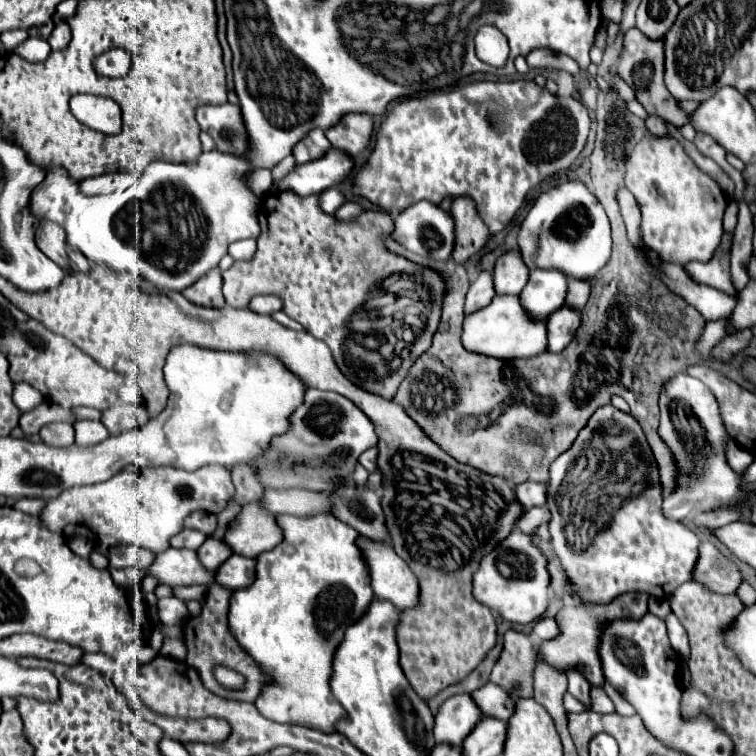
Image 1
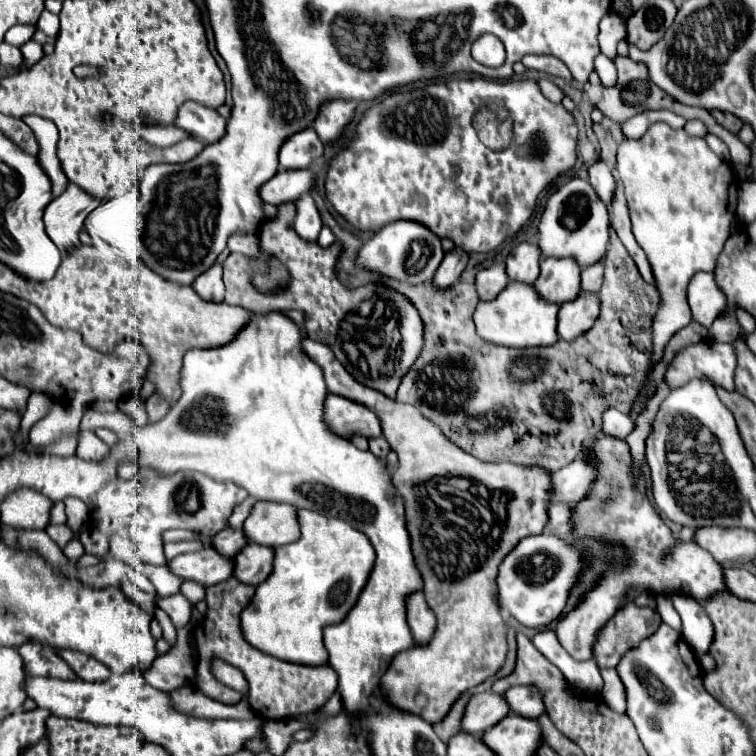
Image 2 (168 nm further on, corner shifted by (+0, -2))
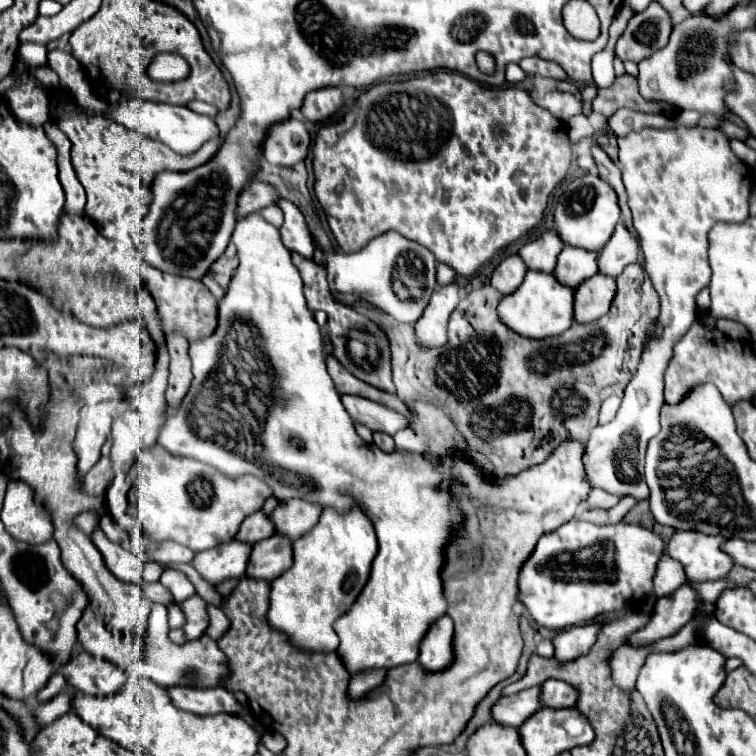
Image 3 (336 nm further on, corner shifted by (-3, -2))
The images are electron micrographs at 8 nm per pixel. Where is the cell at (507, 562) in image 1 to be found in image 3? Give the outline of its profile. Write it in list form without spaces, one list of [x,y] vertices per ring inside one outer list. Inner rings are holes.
[[[570,521],[554,533],[540,537],[534,553],[522,565],[522,573],[518,577],[518,601],[528,609],[532,621],[542,627],[560,631],[572,625],[584,625],[596,615],[620,609],[626,601],[638,603],[652,595],[652,577],[662,551],[662,539],[638,525],[594,525]]]

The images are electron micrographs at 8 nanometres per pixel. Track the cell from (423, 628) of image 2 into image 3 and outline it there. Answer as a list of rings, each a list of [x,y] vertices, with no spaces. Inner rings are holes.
[[[448,615],[438,617],[420,643],[418,663],[428,671],[440,671],[448,667],[452,661],[452,633],[452,619]]]

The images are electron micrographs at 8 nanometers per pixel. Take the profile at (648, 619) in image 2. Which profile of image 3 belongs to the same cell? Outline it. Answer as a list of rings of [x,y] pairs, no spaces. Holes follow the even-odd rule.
[[[686,583],[672,593],[672,597],[658,597],[650,621],[642,629],[634,631],[626,643],[632,647],[648,647],[664,637],[672,637],[692,619],[698,607],[700,601],[694,589]]]

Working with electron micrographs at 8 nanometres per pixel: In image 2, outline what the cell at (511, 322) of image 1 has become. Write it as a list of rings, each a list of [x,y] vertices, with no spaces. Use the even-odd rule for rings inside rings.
[[[511,281],[507,285],[507,289],[501,291],[493,301],[479,303],[473,319],[477,325],[477,333],[485,341],[523,349],[523,347],[553,345],[559,339],[559,335],[557,335],[557,311],[559,311],[559,305],[539,297],[533,285]]]

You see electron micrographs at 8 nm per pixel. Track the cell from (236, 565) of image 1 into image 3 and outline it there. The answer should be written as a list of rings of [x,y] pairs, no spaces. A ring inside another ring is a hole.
[[[272,535],[270,539],[252,545],[252,553],[246,565],[246,577],[272,581],[292,565],[292,541],[284,535]]]

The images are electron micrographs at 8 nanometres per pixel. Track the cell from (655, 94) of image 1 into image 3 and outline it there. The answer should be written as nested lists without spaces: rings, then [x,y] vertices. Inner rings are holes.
[[[628,73],[616,77],[612,87],[598,89],[596,99],[592,101],[592,109],[596,113],[602,113],[604,117],[610,117],[614,111],[622,107],[644,111],[644,113],[660,113],[660,103],[642,99],[638,89],[638,79]]]

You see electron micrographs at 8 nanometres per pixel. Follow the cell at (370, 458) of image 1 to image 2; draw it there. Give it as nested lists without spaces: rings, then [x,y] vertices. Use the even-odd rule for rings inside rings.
[[[375,437],[375,439],[369,439],[369,449],[371,449],[371,453],[375,453],[377,457],[387,457],[387,453],[389,453],[389,443],[387,443],[387,439],[385,437]]]

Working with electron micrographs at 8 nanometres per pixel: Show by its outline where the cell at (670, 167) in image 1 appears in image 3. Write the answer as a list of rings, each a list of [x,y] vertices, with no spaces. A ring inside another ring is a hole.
[[[678,127],[678,129],[642,129],[638,133],[630,133],[626,137],[620,137],[618,139],[618,147],[620,147],[620,155],[618,155],[618,165],[622,169],[622,179],[624,179],[624,185],[626,185],[626,193],[628,193],[628,207],[632,211],[632,219],[634,219],[634,227],[636,231],[640,233],[640,247],[642,247],[642,253],[644,253],[644,269],[646,273],[650,275],[652,283],[654,283],[654,289],[658,291],[660,295],[660,315],[656,319],[656,325],[652,329],[652,337],[644,343],[644,353],[642,353],[642,361],[640,361],[640,367],[636,371],[636,375],[632,377],[632,381],[628,383],[626,391],[624,391],[624,399],[622,399],[622,405],[618,409],[618,415],[612,423],[608,425],[598,425],[592,429],[590,433],[590,439],[586,443],[586,453],[582,457],[582,463],[584,463],[584,473],[586,473],[586,481],[590,481],[590,489],[602,489],[610,495],[616,495],[616,497],[622,497],[622,495],[634,495],[636,499],[646,499],[650,493],[648,493],[648,485],[646,485],[646,479],[644,479],[644,451],[646,451],[646,445],[648,441],[658,435],[660,431],[660,409],[664,405],[664,371],[668,367],[668,361],[672,357],[672,347],[674,343],[680,341],[682,335],[686,335],[686,331],[690,329],[690,325],[696,321],[696,295],[700,289],[708,287],[710,283],[710,275],[712,275],[712,269],[710,269],[710,263],[708,263],[708,231],[716,225],[716,223],[742,223],[748,219],[748,195],[750,195],[750,169],[730,151],[728,147],[728,137],[716,129],[698,129],[698,127]]]

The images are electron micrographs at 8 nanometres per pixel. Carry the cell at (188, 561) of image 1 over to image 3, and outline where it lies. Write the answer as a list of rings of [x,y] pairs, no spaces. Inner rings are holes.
[[[234,539],[214,549],[196,553],[192,559],[192,567],[212,585],[218,585],[226,579],[238,579],[244,575],[250,549],[252,547],[248,543]]]

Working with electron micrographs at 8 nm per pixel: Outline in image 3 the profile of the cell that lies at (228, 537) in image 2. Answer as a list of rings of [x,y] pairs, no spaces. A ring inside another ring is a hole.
[[[254,513],[250,517],[246,517],[246,521],[242,521],[238,533],[236,533],[236,539],[244,541],[244,543],[258,543],[260,539],[266,539],[274,535],[274,527],[272,523],[268,521],[268,515],[264,513]]]

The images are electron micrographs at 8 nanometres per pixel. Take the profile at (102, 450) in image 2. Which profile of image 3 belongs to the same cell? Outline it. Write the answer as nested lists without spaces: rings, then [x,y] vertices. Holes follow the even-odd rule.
[[[100,457],[84,479],[84,491],[88,495],[104,495],[112,477],[114,477],[114,469],[110,457]]]

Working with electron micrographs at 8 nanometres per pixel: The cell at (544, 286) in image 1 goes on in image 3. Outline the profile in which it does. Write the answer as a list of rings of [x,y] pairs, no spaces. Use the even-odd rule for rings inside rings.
[[[566,245],[562,249],[562,253],[558,255],[558,263],[554,267],[554,277],[558,277],[558,281],[562,281],[562,285],[570,285],[570,289],[576,289],[582,281],[586,281],[598,273],[596,257],[598,255],[592,251]]]

